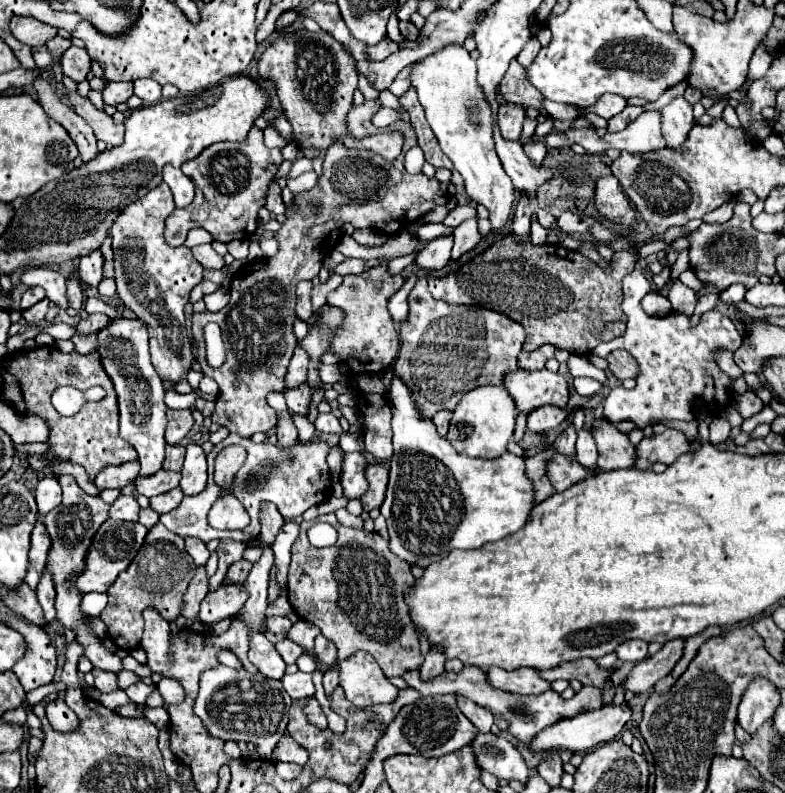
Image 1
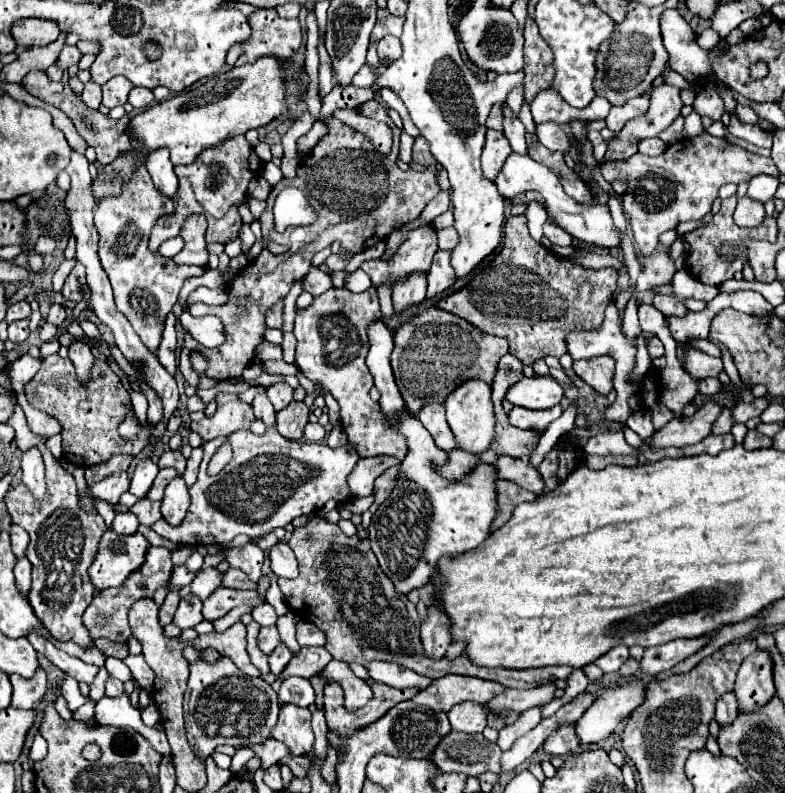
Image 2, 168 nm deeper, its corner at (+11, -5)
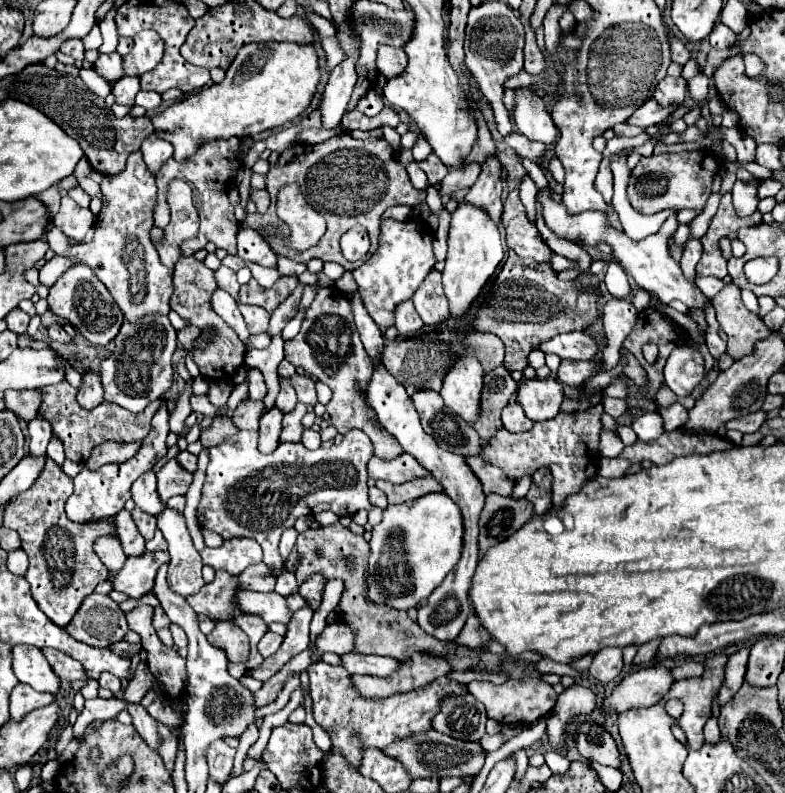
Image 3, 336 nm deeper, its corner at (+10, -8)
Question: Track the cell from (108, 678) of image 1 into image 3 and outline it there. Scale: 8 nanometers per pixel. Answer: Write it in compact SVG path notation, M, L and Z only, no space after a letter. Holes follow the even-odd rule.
M42 649L42 653L44 653L44 657L50 663L50 667L54 669L54 673L60 679L66 679L66 681L88 681L86 671L82 671L82 665L78 665L78 661L74 661L66 653L54 651L54 649Z

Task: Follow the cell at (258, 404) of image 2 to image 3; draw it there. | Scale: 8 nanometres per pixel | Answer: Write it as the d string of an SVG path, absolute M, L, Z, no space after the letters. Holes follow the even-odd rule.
M252 369L250 377L248 377L248 383L250 383L250 399L254 401L262 401L266 397L266 383L262 379L262 373L258 369Z

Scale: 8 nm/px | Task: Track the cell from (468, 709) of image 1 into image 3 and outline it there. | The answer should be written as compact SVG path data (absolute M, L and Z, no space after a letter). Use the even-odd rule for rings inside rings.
M450 695L434 717L434 729L462 741L478 741L484 737L486 719L484 705L472 695Z

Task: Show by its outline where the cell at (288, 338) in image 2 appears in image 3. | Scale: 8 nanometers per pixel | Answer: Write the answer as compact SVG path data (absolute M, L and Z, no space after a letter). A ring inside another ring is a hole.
M282 377L280 381L282 381L282 389L280 389L278 397L276 397L276 405L278 405L284 413L290 413L290 411L296 407L298 399L296 399L294 387L290 385L290 377Z

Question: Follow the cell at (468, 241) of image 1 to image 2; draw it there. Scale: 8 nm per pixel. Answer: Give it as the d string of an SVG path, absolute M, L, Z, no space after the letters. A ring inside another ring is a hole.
M437 250L431 270L427 274L427 300L435 298L437 294L445 292L449 286L453 286L455 278L453 278L453 268L449 266L449 252L445 250Z

